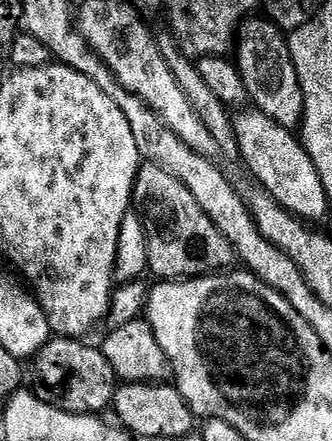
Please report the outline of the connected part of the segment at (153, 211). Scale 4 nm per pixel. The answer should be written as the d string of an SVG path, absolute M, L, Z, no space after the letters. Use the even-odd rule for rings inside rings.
M141 164L140 173L136 176L136 186L132 188L132 203L135 212L139 213L142 223L146 227L146 239L150 251L148 267L151 276L156 276L156 279L206 277L231 270L235 266L232 264L237 264L235 247L228 242L226 235L222 235L222 231L218 231L218 227L212 222L210 215L206 215L206 211L202 211L202 207L198 207L198 199L194 199L194 195L190 195L190 187L186 187L186 183L182 183L177 177L170 175L170 171L166 171L161 165Z

